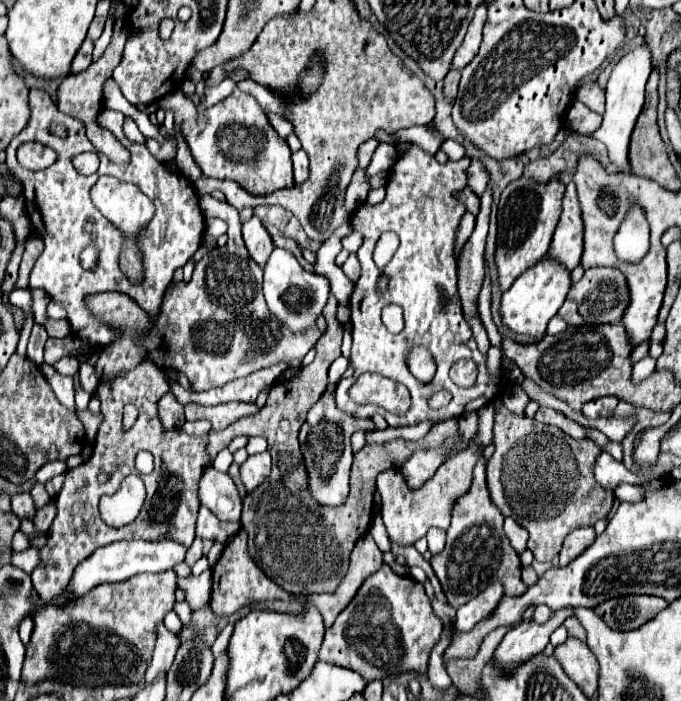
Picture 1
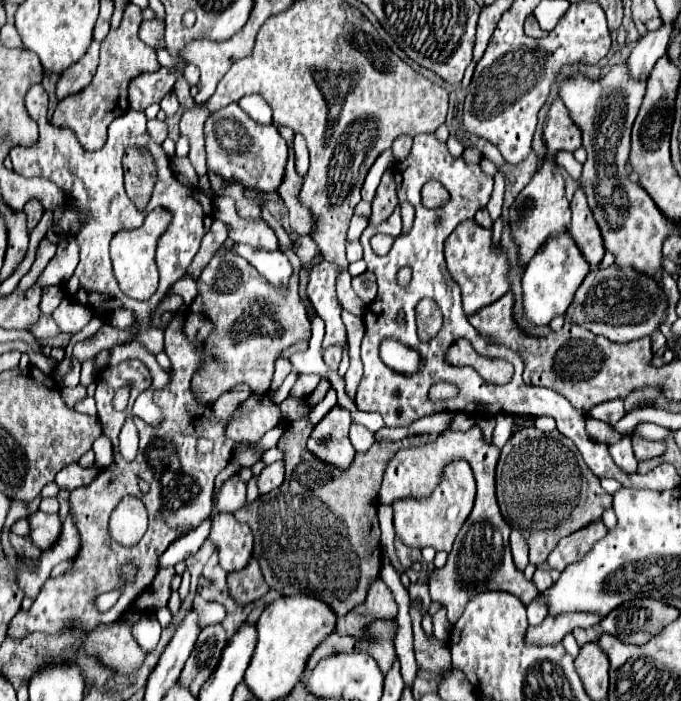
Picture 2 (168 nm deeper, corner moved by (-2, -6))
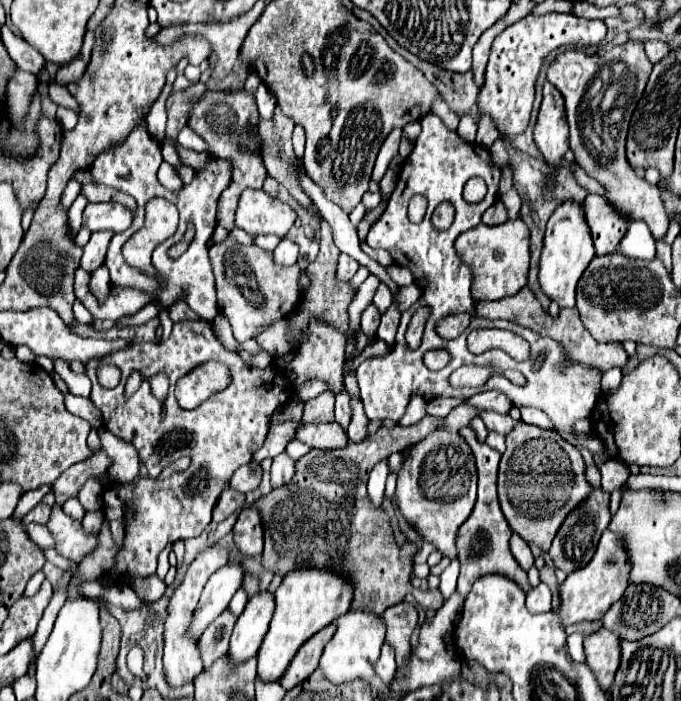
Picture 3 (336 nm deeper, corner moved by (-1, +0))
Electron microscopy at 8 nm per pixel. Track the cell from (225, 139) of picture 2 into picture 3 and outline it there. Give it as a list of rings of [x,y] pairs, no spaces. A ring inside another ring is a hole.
[[[211,91],[205,93],[191,109],[189,113],[189,123],[187,123],[209,147],[209,153],[213,157],[219,159],[227,159],[233,167],[233,183],[225,189],[217,206],[217,223],[221,227],[225,227],[227,231],[231,231],[233,225],[233,215],[239,201],[239,193],[245,187],[253,187],[253,189],[261,189],[263,181],[267,177],[267,169],[263,165],[263,157],[257,151],[249,149],[249,139],[251,133],[255,133],[257,125],[259,125],[259,111],[255,105],[255,99],[251,95],[247,95],[245,91],[235,91],[235,93],[221,93],[221,91]]]

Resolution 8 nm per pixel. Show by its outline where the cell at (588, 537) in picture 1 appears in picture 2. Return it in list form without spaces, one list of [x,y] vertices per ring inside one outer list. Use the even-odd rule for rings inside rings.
[[[602,521],[590,523],[588,527],[582,527],[580,531],[574,531],[572,535],[560,539],[556,549],[548,555],[548,565],[552,569],[564,571],[564,567],[578,563],[588,555],[588,551],[594,547],[596,541],[600,541],[606,535],[606,525]]]

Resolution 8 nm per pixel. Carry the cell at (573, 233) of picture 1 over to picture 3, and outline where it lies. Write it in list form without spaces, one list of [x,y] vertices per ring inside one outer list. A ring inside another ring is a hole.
[[[587,195],[583,201],[583,211],[593,237],[595,253],[607,255],[615,251],[629,221],[601,195]]]

